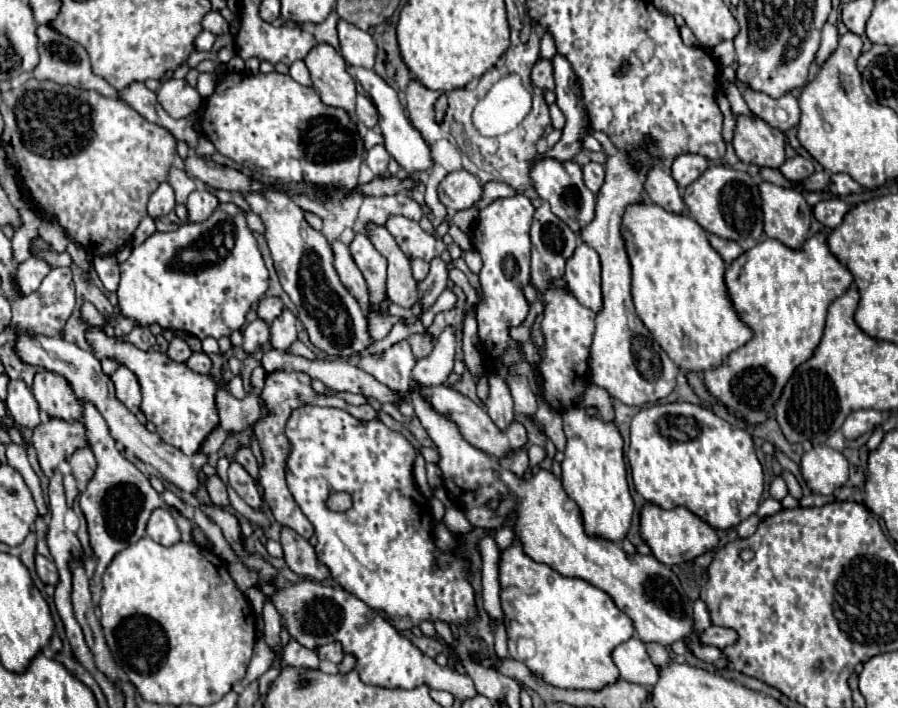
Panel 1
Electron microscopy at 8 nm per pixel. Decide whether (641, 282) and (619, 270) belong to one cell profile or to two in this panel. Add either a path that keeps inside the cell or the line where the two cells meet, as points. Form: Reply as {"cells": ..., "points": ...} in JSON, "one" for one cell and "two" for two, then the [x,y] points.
{"cells":"two","points":[[630,256],[631,295],[637,315],[644,323],[644,326],[650,330],[654,340],[660,344],[662,350],[670,357]]}

